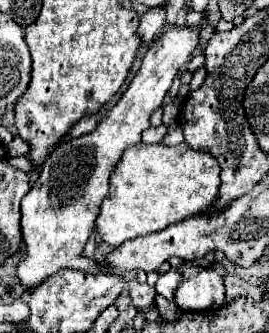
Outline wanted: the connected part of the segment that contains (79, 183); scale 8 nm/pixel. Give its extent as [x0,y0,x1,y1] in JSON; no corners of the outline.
[18,25,200,289]

